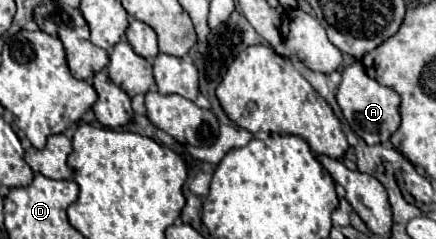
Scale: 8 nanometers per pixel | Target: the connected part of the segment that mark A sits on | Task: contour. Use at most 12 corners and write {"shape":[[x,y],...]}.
{"shape":[[343,68],[337,104],[367,144],[399,128],[399,94]]}

